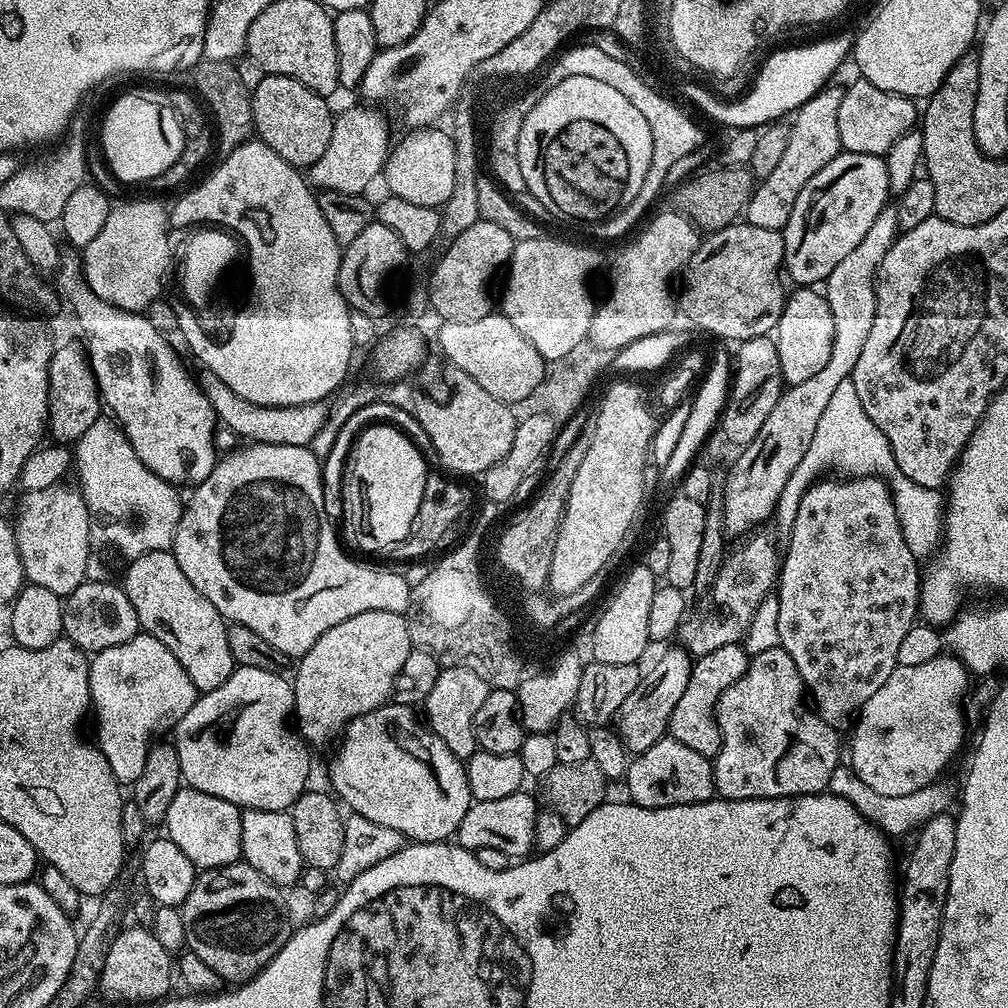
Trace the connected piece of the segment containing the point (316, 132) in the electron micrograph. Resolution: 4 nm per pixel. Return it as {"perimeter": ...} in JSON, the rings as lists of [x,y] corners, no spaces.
{"perimeter":[[[266,74],[252,94],[252,127],[255,135],[278,158],[282,158],[297,170],[311,168],[318,158],[322,158],[326,146],[330,143],[334,112],[328,109],[329,101],[302,82],[289,76]]]}

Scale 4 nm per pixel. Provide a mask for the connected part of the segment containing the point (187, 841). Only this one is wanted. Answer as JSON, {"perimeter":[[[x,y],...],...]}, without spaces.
{"perimeter":[[[181,786],[165,812],[162,824],[168,827],[167,839],[172,840],[198,870],[221,868],[241,859],[241,811],[234,802],[226,802],[226,798],[214,798],[214,794],[202,794],[202,790]]]}

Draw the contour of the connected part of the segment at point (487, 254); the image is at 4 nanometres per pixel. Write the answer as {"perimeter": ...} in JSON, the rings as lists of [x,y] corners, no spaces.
{"perimeter":[[[478,219],[447,248],[443,249],[440,261],[432,276],[430,272],[430,308],[440,315],[441,321],[478,322],[478,318],[488,315],[488,279],[496,268],[503,269],[512,259],[516,241],[502,227],[492,222]]]}

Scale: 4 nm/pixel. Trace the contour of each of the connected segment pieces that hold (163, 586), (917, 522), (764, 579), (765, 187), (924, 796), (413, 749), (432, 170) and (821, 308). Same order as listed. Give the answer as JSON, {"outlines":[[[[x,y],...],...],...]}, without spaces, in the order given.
{"outlines":[[[[171,551],[147,552],[135,557],[129,564],[132,565],[124,572],[122,587],[126,598],[130,598],[130,606],[134,606],[134,614],[138,614],[141,629],[147,635],[158,638],[158,642],[162,642],[162,646],[166,646],[170,654],[174,654],[174,658],[182,662],[182,670],[190,674],[190,682],[194,682],[197,693],[203,694],[222,686],[222,682],[230,678],[238,665],[230,654],[230,642],[226,642],[228,624],[210,602],[210,598],[203,596],[194,586],[194,582],[190,582],[190,578],[182,574],[182,566],[178,566]]],[[[838,382],[830,403],[818,418],[818,430],[814,430],[814,439],[806,449],[802,462],[790,474],[790,482],[786,482],[786,490],[782,490],[782,498],[778,498],[774,513],[774,524],[791,533],[794,518],[798,514],[798,506],[811,484],[816,483],[833,468],[833,473],[844,478],[854,476],[879,476],[892,491],[892,501],[898,514],[898,522],[902,526],[902,534],[910,546],[912,553],[918,558],[931,557],[941,547],[944,531],[944,509],[946,500],[937,489],[923,488],[918,482],[910,482],[896,468],[894,454],[890,450],[890,442],[886,442],[886,434],[870,422],[866,410],[862,410],[862,402],[858,398],[858,390],[854,390],[854,382]]],[[[764,530],[753,531],[737,544],[740,545],[733,552],[731,549],[725,555],[712,588],[703,597],[704,605],[696,613],[685,615],[680,624],[679,643],[693,657],[710,654],[710,650],[718,650],[718,646],[741,643],[758,606],[762,606],[764,599],[777,587],[782,556]]],[[[832,87],[821,88],[802,107],[796,109],[788,124],[790,138],[786,141],[786,150],[778,161],[778,167],[755,185],[748,200],[747,223],[762,226],[762,230],[783,230],[786,222],[790,222],[790,210],[794,210],[794,202],[798,202],[798,194],[802,194],[806,182],[810,182],[810,178],[814,178],[822,166],[830,166],[830,162],[834,162],[834,158],[840,155],[838,106],[842,106],[844,88]]],[[[846,764],[836,766],[833,774],[830,776],[827,791],[833,796],[842,797],[870,823],[880,829],[884,835],[895,838],[909,832],[913,833],[919,829],[931,817],[943,815],[954,798],[954,788],[946,783],[946,780],[937,781],[934,784],[928,784],[921,790],[914,790],[911,794],[902,795],[884,795],[876,793],[870,786],[867,786],[862,778],[858,778],[853,769]]],[[[389,702],[370,710],[370,714],[355,716],[345,727],[340,749],[332,760],[331,791],[345,805],[348,803],[355,815],[370,818],[370,822],[378,826],[398,830],[417,844],[438,844],[455,837],[466,810],[474,801],[466,782],[465,761],[459,760],[431,728],[421,721],[420,725],[412,712],[415,711],[407,704]]],[[[440,126],[418,128],[407,133],[408,137],[400,145],[393,147],[388,154],[388,160],[382,169],[382,180],[388,183],[387,191],[398,198],[406,198],[406,202],[415,202],[418,206],[440,208],[450,198],[454,191],[455,178],[458,175],[456,151],[452,141],[451,131],[440,129]]],[[[800,286],[795,291],[793,296],[791,293],[787,297],[774,329],[780,373],[788,386],[814,378],[814,374],[826,366],[826,361],[830,359],[830,346],[834,346],[834,318],[828,299],[812,286]]]]}

